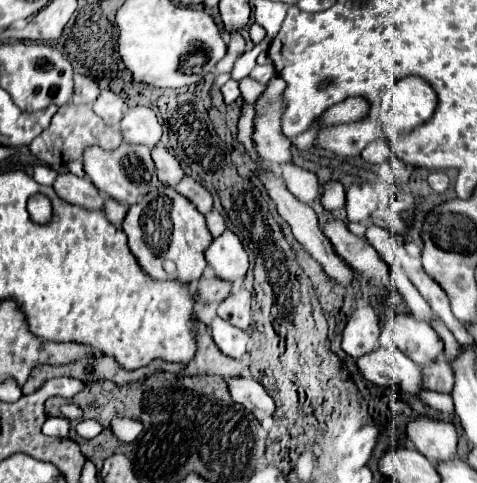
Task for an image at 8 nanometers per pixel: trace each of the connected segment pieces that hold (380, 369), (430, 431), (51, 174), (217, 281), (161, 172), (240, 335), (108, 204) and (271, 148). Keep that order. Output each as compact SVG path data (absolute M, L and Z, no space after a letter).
M378 348L358 358L356 364L364 378L378 386L398 386L412 396L418 396L422 390L426 390L422 368L398 348Z
M420 418L406 428L408 442L432 462L446 462L456 456L458 434L450 422Z
M36 166L34 168L34 180L44 184L44 186L52 186L52 182L56 180L56 170L52 170L50 166Z
M202 276L200 282L198 282L198 296L204 300L204 302L222 302L232 290L232 282L226 282L222 278L212 278L212 276Z
M156 144L152 148L152 160L156 162L156 174L158 174L160 182L176 186L182 180L184 172L182 172L178 160L162 144Z
M222 318L212 320L212 338L222 354L230 358L244 358L248 354L248 340L250 334L224 322Z
M106 198L106 202L104 202L104 212L106 212L106 216L108 216L108 220L110 220L110 222L114 222L114 224L122 226L124 212L128 212L128 206L120 204L120 202L118 202L118 200L114 200L114 198Z
M276 74L270 78L266 90L254 102L254 134L252 140L256 144L256 152L260 158L272 160L276 164L292 162L292 142L282 134L282 112L286 108L282 94L284 94L286 82Z

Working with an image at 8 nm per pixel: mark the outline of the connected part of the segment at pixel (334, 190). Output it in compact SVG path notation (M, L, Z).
M328 182L324 188L324 196L322 196L322 204L326 210L338 210L344 208L346 196L344 196L344 186L340 182Z

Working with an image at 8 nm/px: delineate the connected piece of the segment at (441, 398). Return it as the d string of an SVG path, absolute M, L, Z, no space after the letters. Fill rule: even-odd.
M426 390L426 392L422 392L422 400L430 408L434 408L434 410L438 410L442 414L448 414L448 416L454 414L454 404L452 404L452 398L448 394L438 394L438 392Z

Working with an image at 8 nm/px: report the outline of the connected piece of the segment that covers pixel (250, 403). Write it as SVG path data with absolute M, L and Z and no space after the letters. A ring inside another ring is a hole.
M242 376L240 380L228 380L228 386L232 388L232 398L236 402L240 402L246 410L250 410L264 426L270 424L276 406L260 382Z

